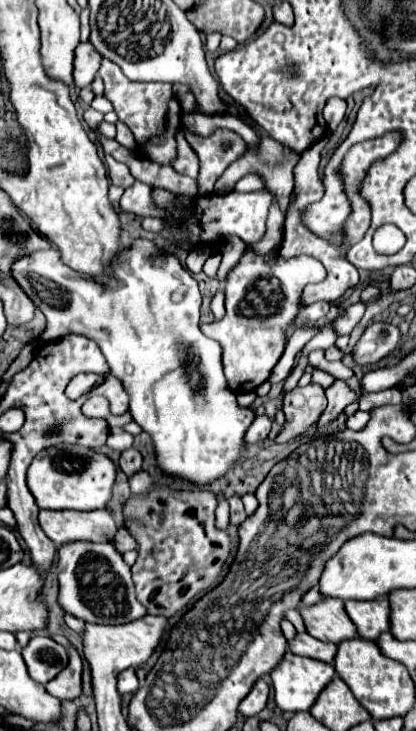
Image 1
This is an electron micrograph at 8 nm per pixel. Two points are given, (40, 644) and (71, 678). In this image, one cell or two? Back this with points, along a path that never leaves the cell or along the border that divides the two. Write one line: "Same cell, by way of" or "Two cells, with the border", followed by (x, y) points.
Two cells, with the border (45, 684), (47, 684), (49, 681), (52, 681), (67, 666), (68, 653), (66, 649)

